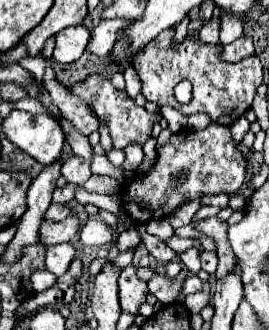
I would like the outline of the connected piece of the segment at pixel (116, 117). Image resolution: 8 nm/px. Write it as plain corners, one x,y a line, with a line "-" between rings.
93,74
85,82
77,84
73,88
73,94
87,100
93,106
93,110
97,112
99,120
107,120
109,132
111,132
111,138
113,138
113,148
125,148
129,144
145,144
145,140
151,136
153,124
159,122
159,118
161,118
159,114
149,114
145,108
137,106
127,96
127,92
115,90
113,84
105,76
99,76
99,74

